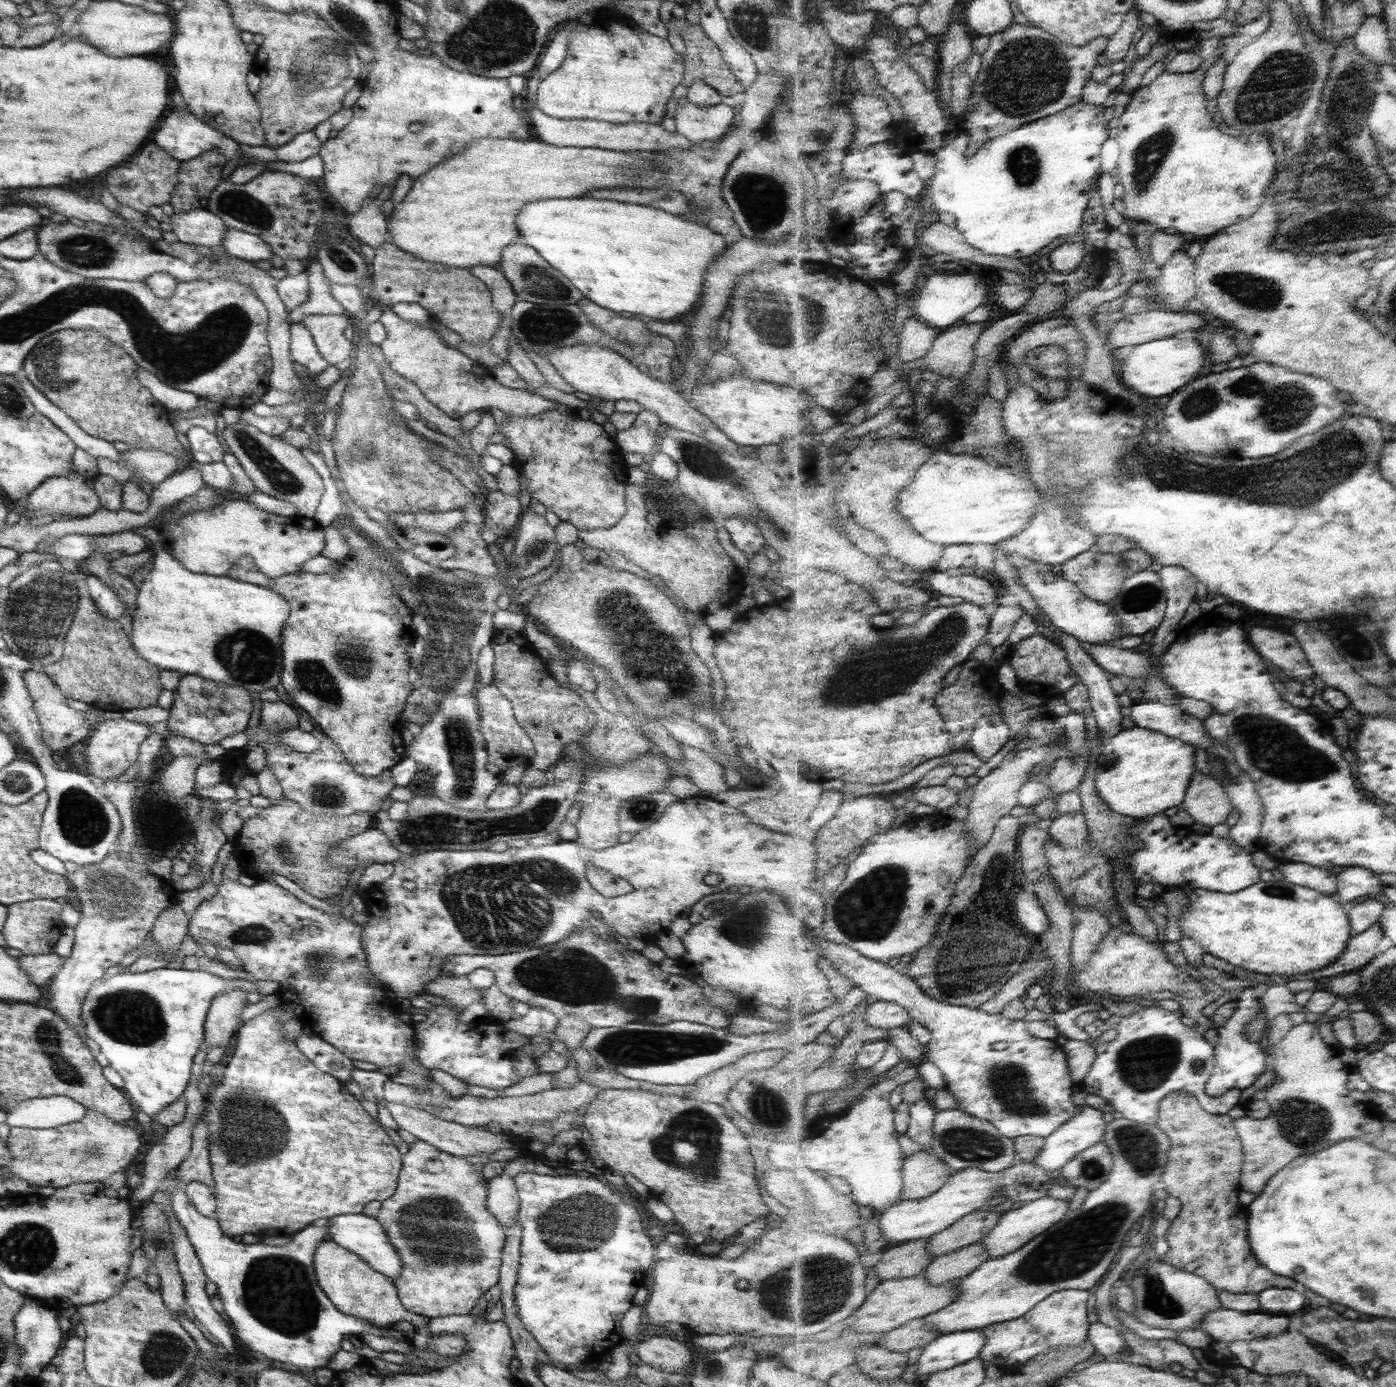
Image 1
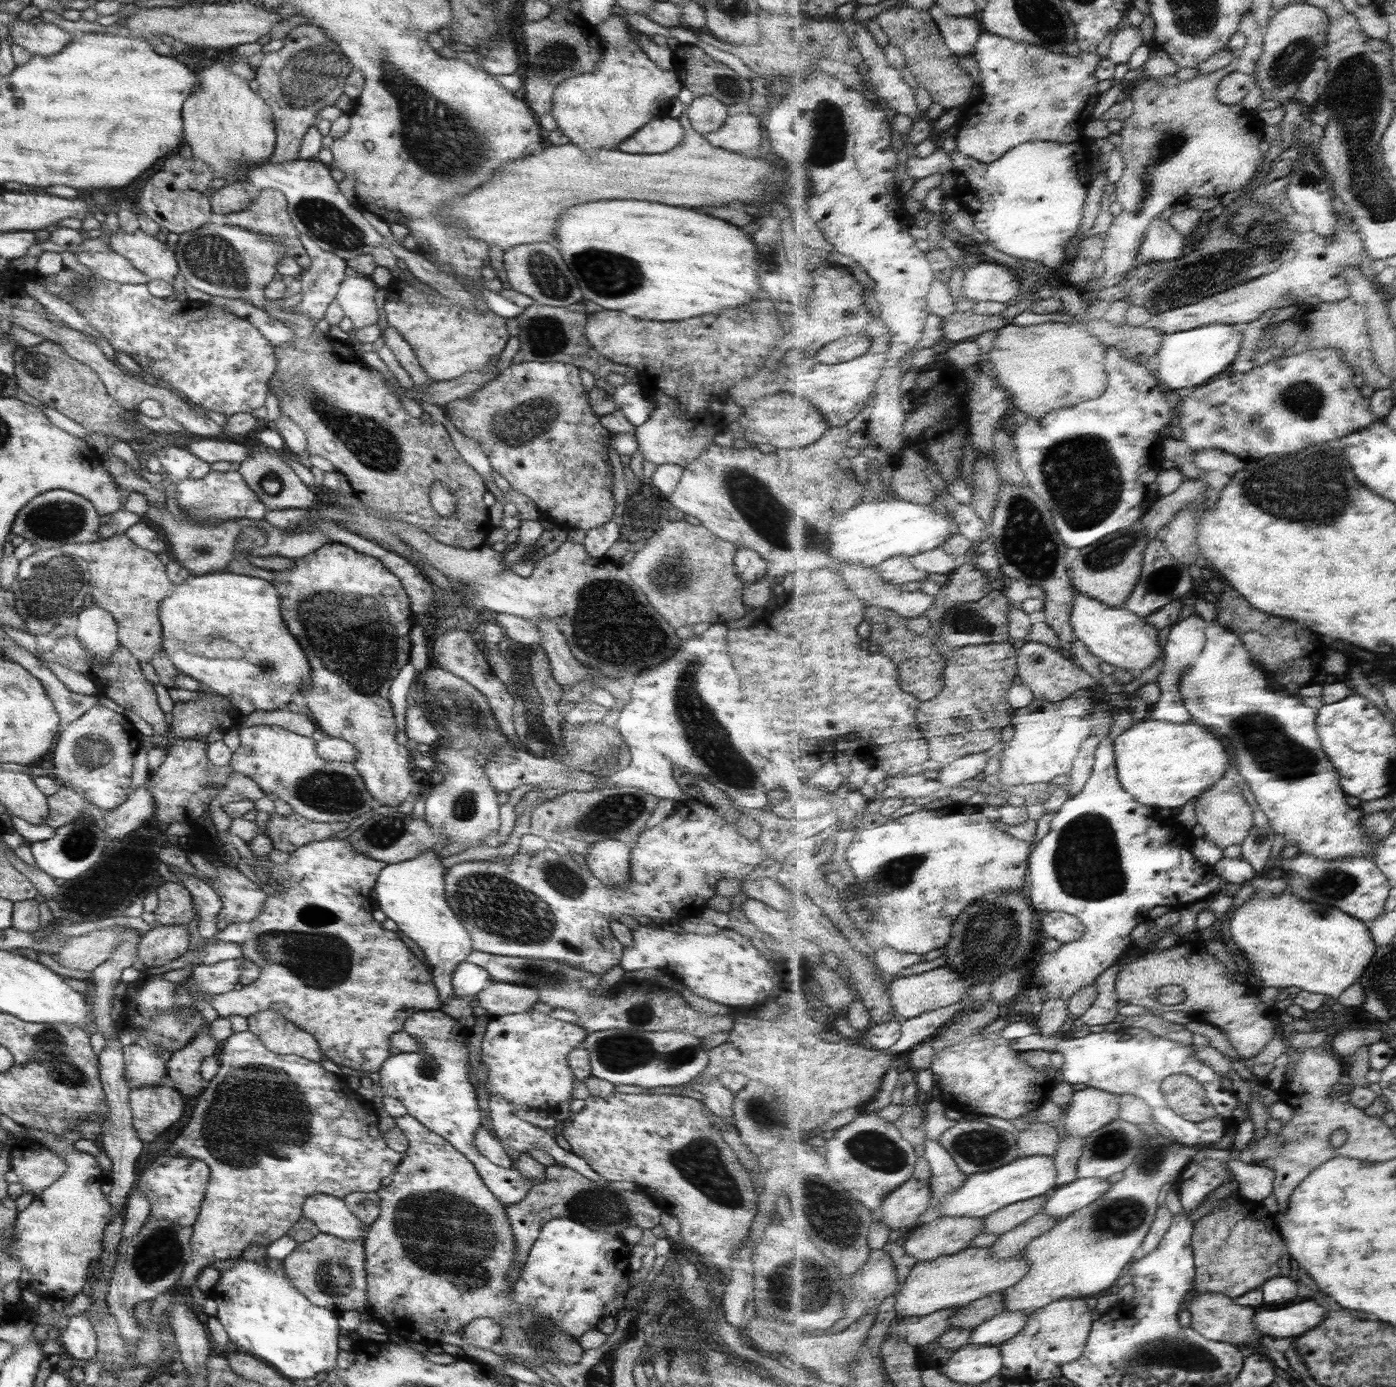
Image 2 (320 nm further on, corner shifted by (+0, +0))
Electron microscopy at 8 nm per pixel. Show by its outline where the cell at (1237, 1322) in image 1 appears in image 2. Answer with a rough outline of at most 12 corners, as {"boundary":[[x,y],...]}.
{"boundary":[[1307,1300],[1256,1312],[1262,1337],[1297,1338],[1323,1324],[1327,1310]]}

